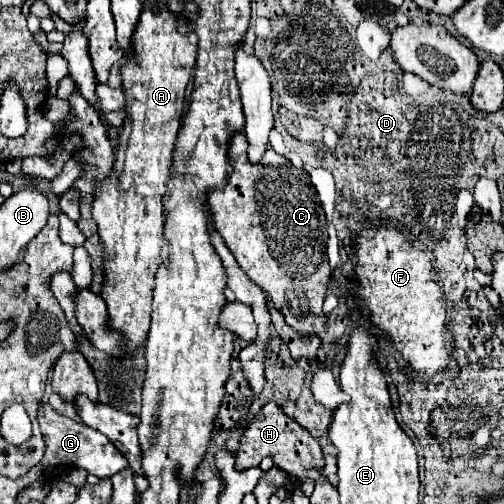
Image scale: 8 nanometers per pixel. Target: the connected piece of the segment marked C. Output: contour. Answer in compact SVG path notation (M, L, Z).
M236 133L230 141L230 163L234 167L226 189L218 193L210 193L210 211L214 213L214 227L222 235L224 243L236 257L238 265L244 273L262 287L274 307L286 317L286 323L302 333L314 335L328 329L328 315L322 309L322 303L328 293L328 283L332 275L332 267L328 263L326 241L328 241L328 221L318 199L318 193L308 177L308 173L296 169L290 161L280 157L274 149L266 151L262 165L250 165L246 159L246 135Z

